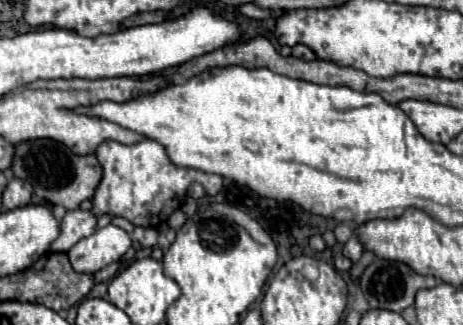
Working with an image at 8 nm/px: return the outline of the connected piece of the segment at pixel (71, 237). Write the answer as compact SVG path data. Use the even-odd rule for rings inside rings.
M71 210L61 220L61 234L51 244L53 252L67 252L75 242L97 230L97 216L87 210Z

